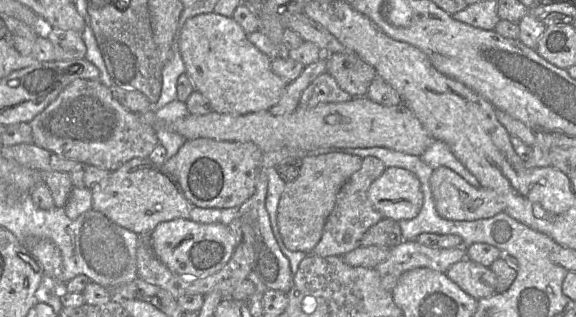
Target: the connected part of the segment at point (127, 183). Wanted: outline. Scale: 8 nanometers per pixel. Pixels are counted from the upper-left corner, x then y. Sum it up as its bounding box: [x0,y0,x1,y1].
[90,158,193,235]

